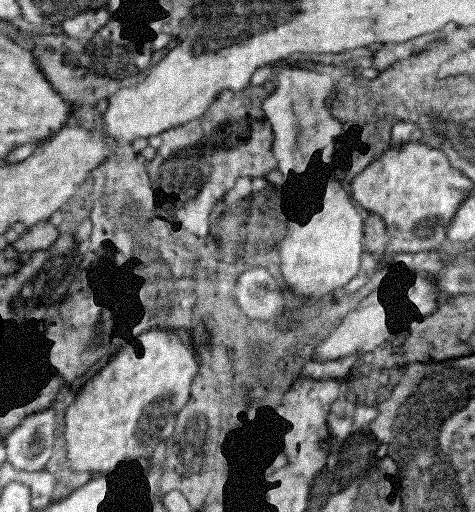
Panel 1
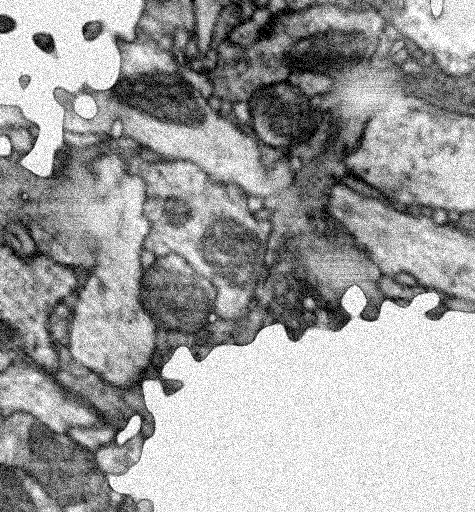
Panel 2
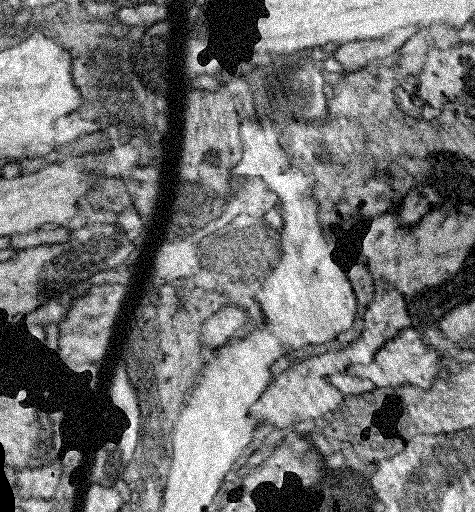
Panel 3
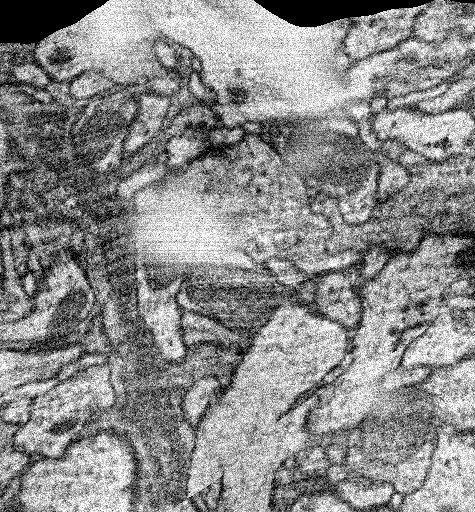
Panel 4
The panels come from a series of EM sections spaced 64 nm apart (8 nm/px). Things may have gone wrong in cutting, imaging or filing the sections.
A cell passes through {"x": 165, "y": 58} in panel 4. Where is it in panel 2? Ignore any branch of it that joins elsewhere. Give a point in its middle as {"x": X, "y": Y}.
{"x": 244, "y": 34}

